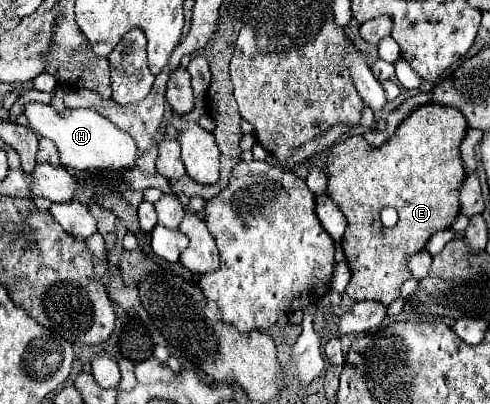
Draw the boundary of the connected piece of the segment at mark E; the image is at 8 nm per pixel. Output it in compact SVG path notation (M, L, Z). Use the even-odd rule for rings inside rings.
M425 103L395 129L393 137L381 147L369 147L361 135L351 135L329 149L327 171L329 171L329 189L327 195L339 205L347 217L347 229L343 237L343 253L351 267L351 281L345 289L355 301L381 301L391 305L399 293L401 285L411 277L407 269L407 259L425 249L429 237L441 229L447 229L455 223L459 215L459 189L465 181L465 169L459 155L459 145L467 133L467 121L455 107ZM383 207L395 207L399 211L399 221L395 227L387 229L381 225L379 213Z

